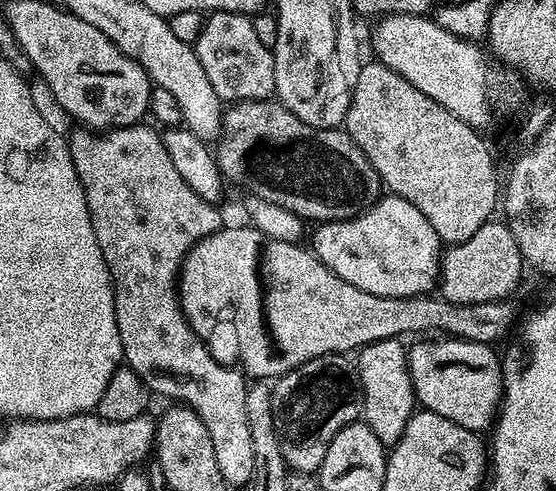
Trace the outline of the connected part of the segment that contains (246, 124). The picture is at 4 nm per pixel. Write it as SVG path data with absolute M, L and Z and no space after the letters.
M272 98L232 104L222 114L221 130L215 143L215 154L226 180L230 184L242 183L250 191L250 196L279 205L303 221L317 219L316 222L322 224L336 223L339 219L354 219L382 198L383 184L379 173L371 161L367 161L363 149L355 145L344 129L307 125L299 121L291 109Z

